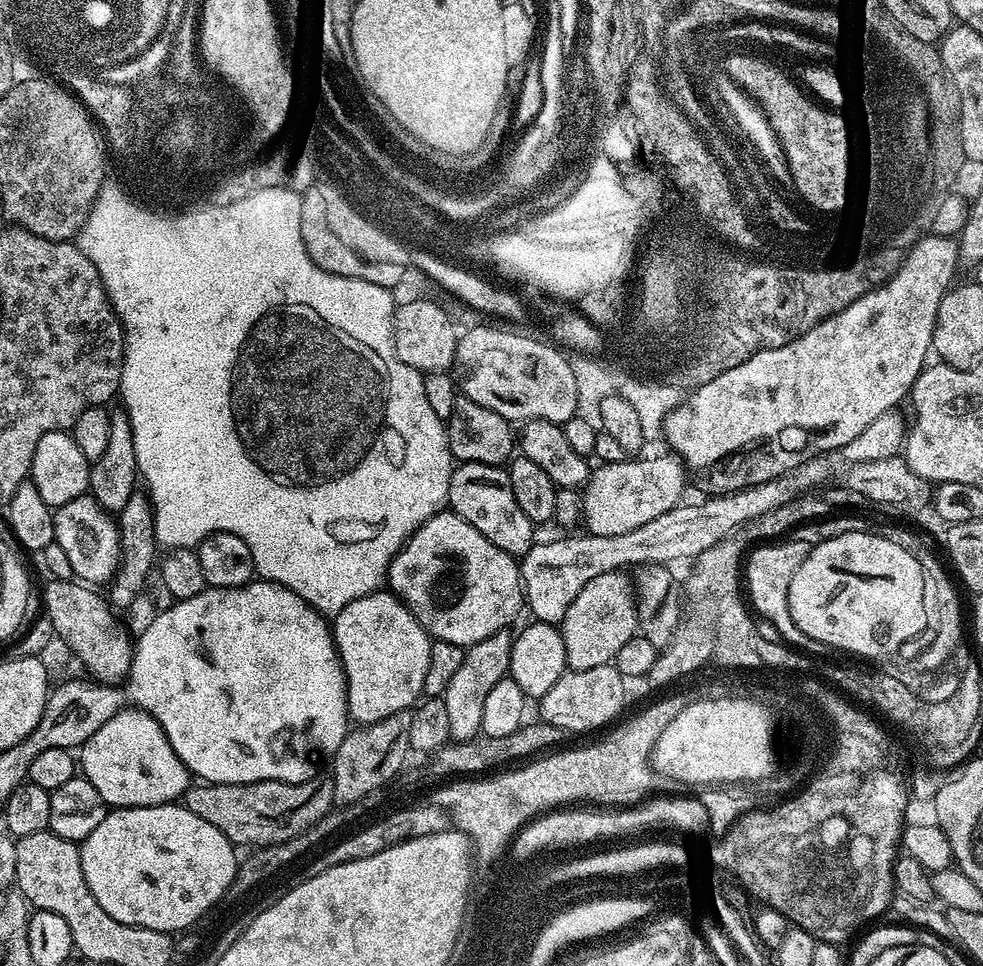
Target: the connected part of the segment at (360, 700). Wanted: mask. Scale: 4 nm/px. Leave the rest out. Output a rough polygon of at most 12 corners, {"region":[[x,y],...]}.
{"region":[[391,591],[330,631],[361,726],[411,709],[433,641]]}

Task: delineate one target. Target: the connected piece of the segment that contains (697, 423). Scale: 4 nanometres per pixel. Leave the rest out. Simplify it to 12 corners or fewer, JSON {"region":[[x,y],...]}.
{"region":[[923,235],[840,312],[689,391],[733,489],[844,449],[926,367],[961,267]]}

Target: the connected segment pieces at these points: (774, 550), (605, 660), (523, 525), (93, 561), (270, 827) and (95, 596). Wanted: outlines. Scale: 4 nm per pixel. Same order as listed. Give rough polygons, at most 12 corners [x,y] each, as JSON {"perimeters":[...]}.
{"perimeters":[[[761,543],[742,568],[755,615],[803,650],[813,641],[790,618],[790,578],[802,545]],[[617,570],[590,578],[558,629],[571,671],[612,664],[637,635]],[[457,463],[447,507],[523,558],[534,525],[503,467]],[[90,494],[55,509],[54,543],[73,577],[107,585],[117,521]],[[193,783],[190,814],[233,846],[286,842],[326,805],[311,783]],[[47,581],[46,617],[93,681],[116,686],[133,637],[103,595]]]}

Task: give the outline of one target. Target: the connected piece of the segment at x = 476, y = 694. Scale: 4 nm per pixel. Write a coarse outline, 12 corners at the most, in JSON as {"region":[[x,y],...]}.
{"region":[[513,633],[465,651],[444,685],[453,741],[480,732],[482,702],[505,679]]}

